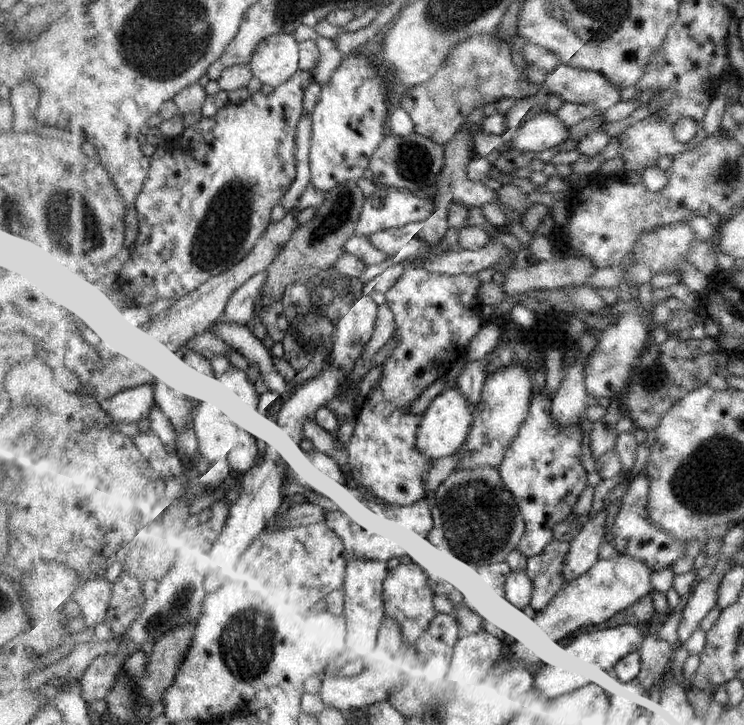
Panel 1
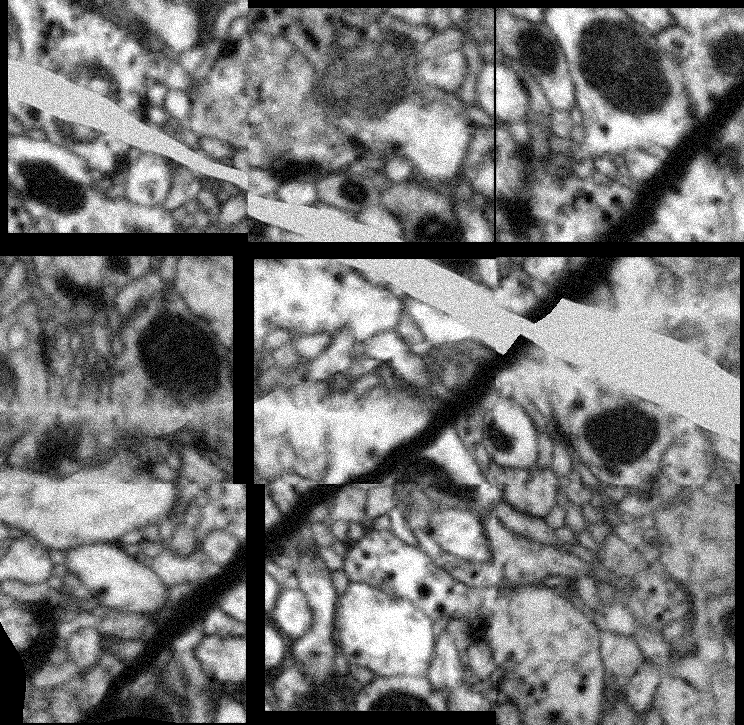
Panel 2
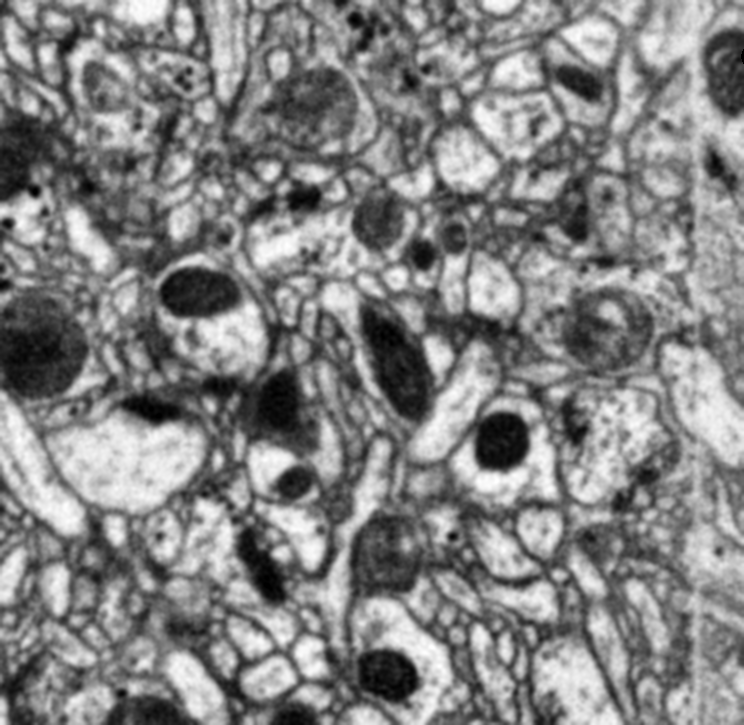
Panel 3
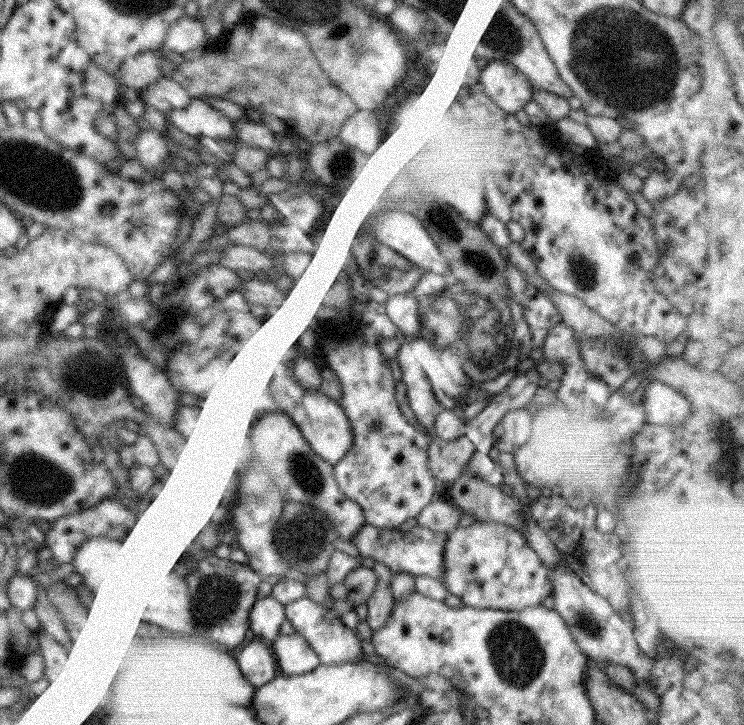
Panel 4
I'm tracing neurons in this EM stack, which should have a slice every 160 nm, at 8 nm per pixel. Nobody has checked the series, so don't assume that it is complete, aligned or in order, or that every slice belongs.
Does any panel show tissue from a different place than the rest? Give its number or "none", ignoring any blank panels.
none

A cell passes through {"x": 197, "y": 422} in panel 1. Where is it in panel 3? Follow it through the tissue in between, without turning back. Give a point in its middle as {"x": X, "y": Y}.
{"x": 539, "y": 528}

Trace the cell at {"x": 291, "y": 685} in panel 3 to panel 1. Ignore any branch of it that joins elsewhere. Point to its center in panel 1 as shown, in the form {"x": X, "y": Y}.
{"x": 588, "y": 654}

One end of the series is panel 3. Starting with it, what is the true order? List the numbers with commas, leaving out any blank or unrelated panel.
3, 2, 4, 1

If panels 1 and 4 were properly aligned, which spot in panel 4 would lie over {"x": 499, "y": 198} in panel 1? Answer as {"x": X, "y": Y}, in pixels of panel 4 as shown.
{"x": 257, "y": 205}

